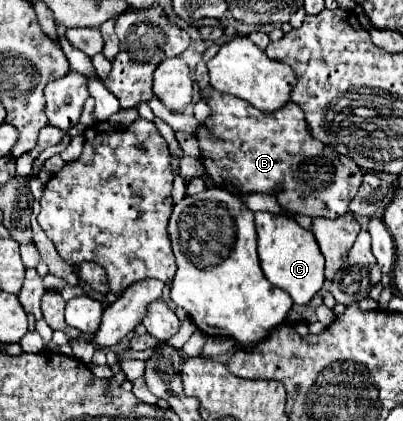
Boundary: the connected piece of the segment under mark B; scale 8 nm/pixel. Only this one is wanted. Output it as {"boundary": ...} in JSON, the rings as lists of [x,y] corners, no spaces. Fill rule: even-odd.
{"boundary":[[[213,88],[201,94],[209,96],[207,104],[213,116],[199,124],[195,136],[199,138],[203,164],[219,188],[237,196],[251,192],[273,194],[289,216],[333,220],[349,210],[363,172],[351,158],[323,154],[321,142],[311,136],[299,104],[287,102],[279,110],[263,112],[237,96],[213,92]],[[277,186],[281,186],[279,192],[275,192]]]}

